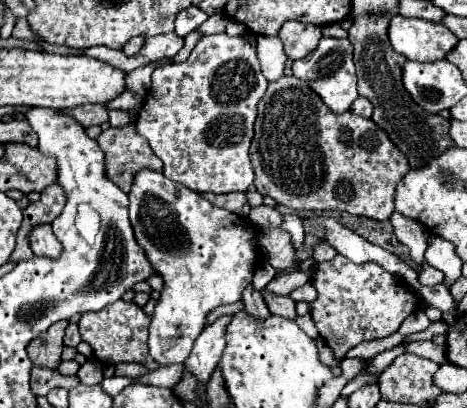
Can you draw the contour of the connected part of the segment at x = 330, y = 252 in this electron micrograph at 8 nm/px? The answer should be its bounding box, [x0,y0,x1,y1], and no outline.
[313,243,337,263]

